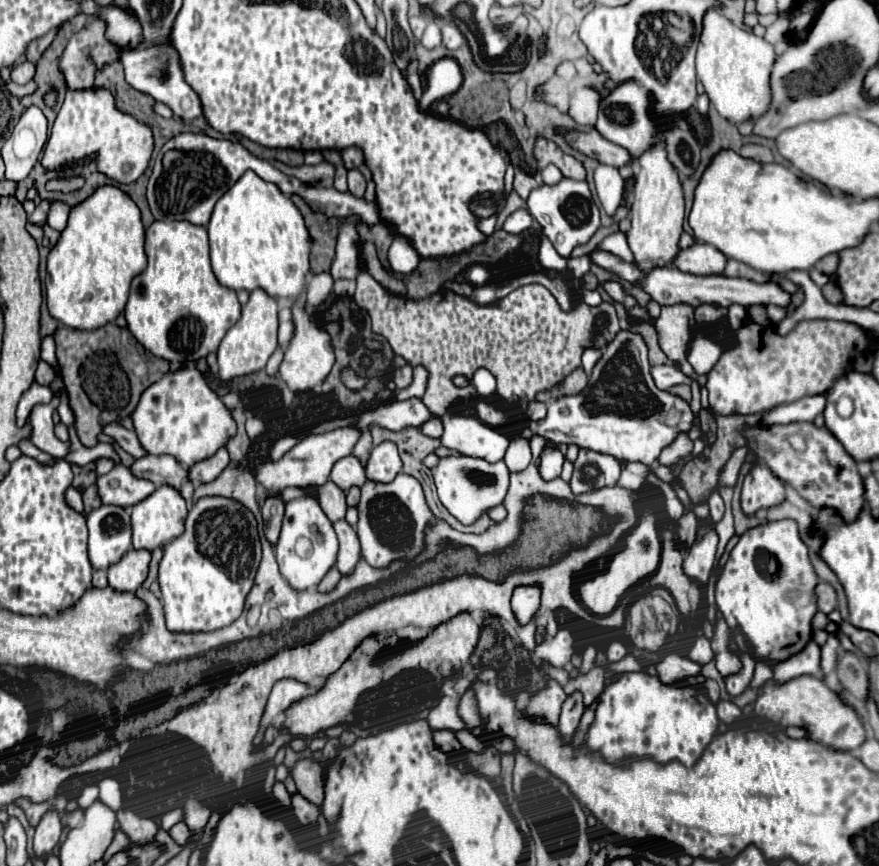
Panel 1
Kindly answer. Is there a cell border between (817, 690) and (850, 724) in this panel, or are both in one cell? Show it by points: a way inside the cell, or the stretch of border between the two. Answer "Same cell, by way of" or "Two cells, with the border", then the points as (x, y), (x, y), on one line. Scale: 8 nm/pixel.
Same cell, by way of (837, 707)

